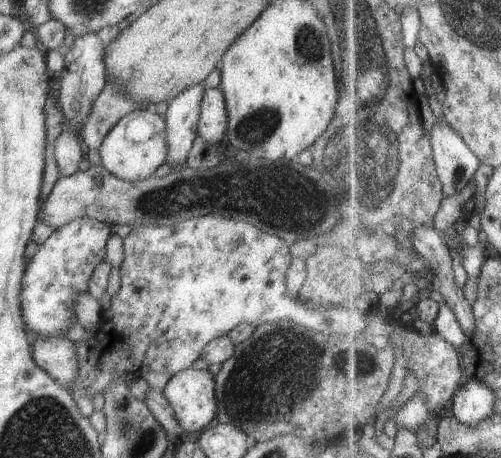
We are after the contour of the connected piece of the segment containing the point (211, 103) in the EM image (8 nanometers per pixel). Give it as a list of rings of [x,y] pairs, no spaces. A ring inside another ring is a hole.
[[[218,86],[205,88],[202,91],[196,135],[208,144],[217,145],[226,133],[226,127],[227,112],[222,91]]]

